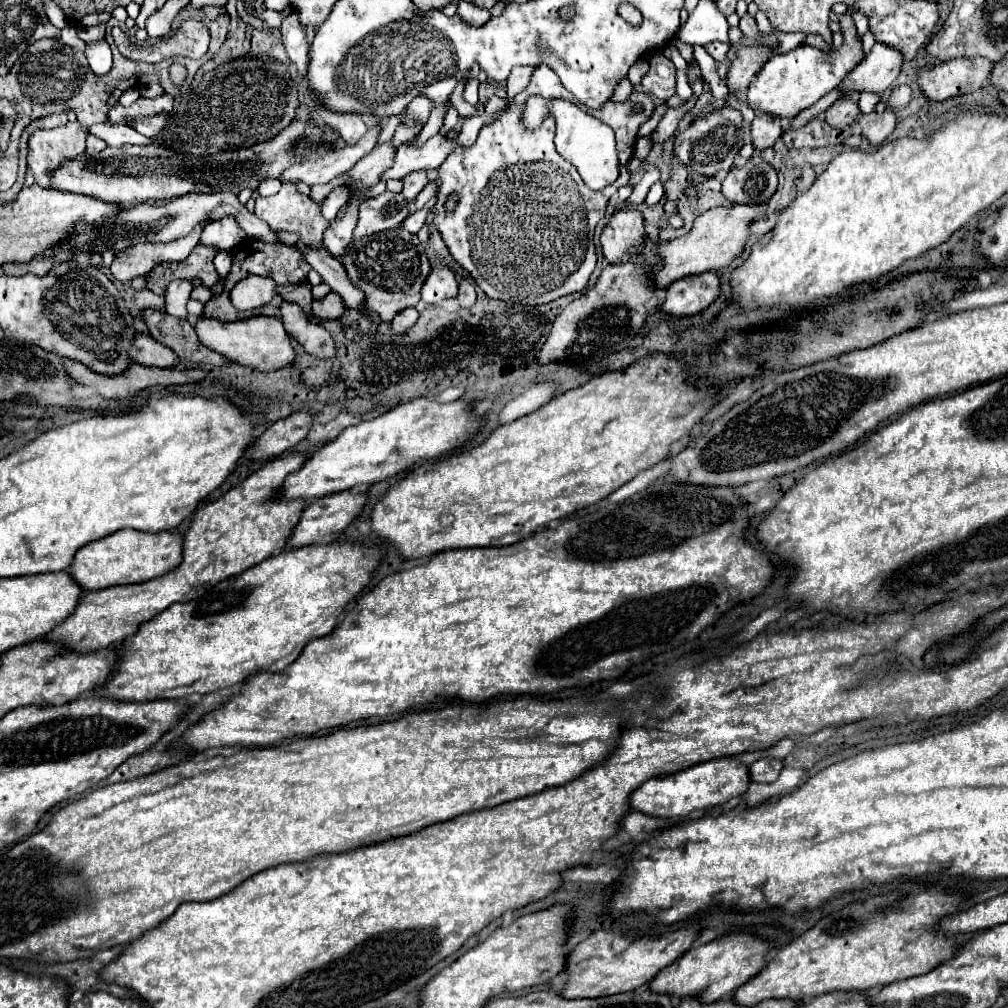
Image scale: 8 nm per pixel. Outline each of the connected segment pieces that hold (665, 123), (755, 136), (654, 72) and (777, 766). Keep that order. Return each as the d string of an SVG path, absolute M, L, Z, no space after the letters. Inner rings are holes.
M690 99L690 101L686 103L686 107L680 109L680 111L671 111L671 108L668 108L666 115L662 117L662 121L658 123L656 131L650 135L650 143L652 143L652 145L658 145L658 143L664 143L666 139L670 139L670 137L674 135L674 131L676 131L678 121L682 119L684 111L690 111L690 109L692 109L692 99Z
M758 115L752 121L752 145L756 151L762 151L766 147L772 147L780 135L782 135L782 125L780 123L772 123L772 117L768 115Z
M656 53L650 57L650 71L642 79L642 87L648 95L656 95L656 99L666 101L674 95L674 81L676 81L676 67L674 63Z
M760 759L750 765L750 779L756 783L772 783L778 779L782 771L782 761L780 759Z

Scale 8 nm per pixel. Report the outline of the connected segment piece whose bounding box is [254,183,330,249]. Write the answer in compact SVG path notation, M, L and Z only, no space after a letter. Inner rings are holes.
M284 183L282 189L280 189L276 195L272 195L272 197L258 197L258 199L256 199L254 213L256 213L262 221L266 221L272 231L298 233L298 235L300 235L300 243L302 243L304 247L324 249L322 237L324 237L324 231L328 229L330 223L320 215L320 205L318 205L316 201L312 201L308 195L302 195L300 191L296 191L294 185Z

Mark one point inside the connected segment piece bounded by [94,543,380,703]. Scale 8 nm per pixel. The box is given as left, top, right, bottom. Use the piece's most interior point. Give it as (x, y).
(259, 620)

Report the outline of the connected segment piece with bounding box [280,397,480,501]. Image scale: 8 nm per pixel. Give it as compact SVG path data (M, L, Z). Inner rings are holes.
M420 397L396 405L388 413L348 427L336 439L320 445L298 471L292 471L284 479L280 493L284 499L312 501L358 485L374 485L414 467L420 461L446 455L478 431L480 417L474 417L470 409L470 403L462 399L454 403L436 403L432 397Z

